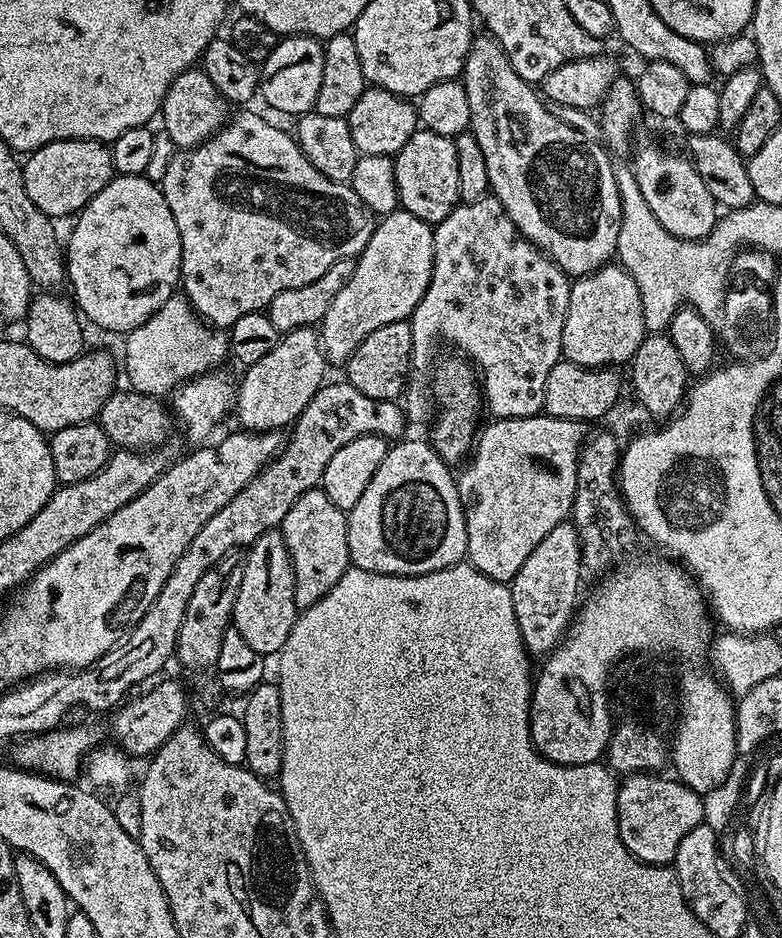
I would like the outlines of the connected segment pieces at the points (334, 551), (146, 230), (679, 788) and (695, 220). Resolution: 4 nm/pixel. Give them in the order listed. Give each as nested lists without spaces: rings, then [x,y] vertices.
[[[314,487],[282,518],[279,526],[284,535],[286,550],[292,559],[294,570],[294,602],[297,609],[303,610],[314,606],[346,574],[350,567],[350,546],[346,542],[346,530],[348,529],[348,513],[344,512],[319,488]]]
[[[113,175],[112,180],[102,190],[98,190],[98,194],[94,194],[94,198],[90,198],[90,202],[84,208],[81,208],[75,217],[76,225],[72,228],[72,233],[66,238],[66,263],[67,263],[67,283],[72,283],[71,295],[74,297],[74,303],[82,313],[83,319],[88,320],[92,324],[97,324],[100,328],[105,328],[108,332],[120,332],[119,334],[127,334],[134,331],[138,326],[142,326],[142,322],[146,322],[146,318],[150,318],[150,314],[154,314],[154,310],[158,310],[158,306],[162,306],[162,302],[166,302],[177,291],[180,284],[180,263],[182,262],[182,242],[178,238],[178,222],[174,222],[174,214],[170,214],[170,206],[166,206],[166,198],[160,193],[159,187],[155,183],[148,181],[147,175],[143,176],[122,176]]]
[[[645,770],[625,775],[619,781],[616,789],[618,830],[626,850],[630,850],[630,854],[634,854],[634,858],[640,863],[668,866],[675,861],[678,842],[682,842],[682,838],[686,838],[686,834],[690,834],[690,830],[694,830],[694,826],[704,823],[704,800],[701,793],[681,784],[679,779],[667,780],[666,777],[660,775],[664,774],[653,774],[651,771]]]
[[[648,144],[637,150],[636,157],[631,157],[632,173],[634,178],[638,178],[638,190],[642,190],[646,206],[650,206],[654,218],[658,218],[670,234],[679,240],[701,240],[710,234],[710,230],[714,230],[718,205],[714,194],[706,190],[706,182],[702,182],[702,174],[698,174],[691,159],[681,156]]]

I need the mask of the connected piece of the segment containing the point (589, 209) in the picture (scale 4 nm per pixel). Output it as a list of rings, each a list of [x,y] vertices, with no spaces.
[[[480,34],[473,35],[472,45],[464,63],[462,83],[466,90],[466,98],[470,102],[470,131],[474,138],[478,138],[478,147],[482,149],[482,154],[486,158],[486,174],[488,175],[488,186],[491,195],[496,196],[498,202],[502,202],[502,206],[510,214],[510,218],[518,226],[520,233],[535,248],[547,254],[570,278],[586,276],[588,273],[596,272],[604,267],[605,264],[609,263],[616,256],[618,232],[620,230],[620,223],[622,222],[620,191],[618,190],[618,184],[614,182],[614,170],[612,169],[613,157],[606,151],[605,145],[586,138],[586,134],[574,130],[574,126],[566,126],[566,122],[562,122],[559,115],[545,103],[541,93],[537,89],[535,92],[532,89],[535,87],[529,81],[522,79],[514,70],[514,66],[510,66],[510,58],[506,58],[506,50],[502,50],[502,46],[497,42],[495,36],[489,34],[482,34],[482,36]]]

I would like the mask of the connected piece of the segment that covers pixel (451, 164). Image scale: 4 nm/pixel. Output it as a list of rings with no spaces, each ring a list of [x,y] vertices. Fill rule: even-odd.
[[[417,130],[410,142],[406,142],[406,146],[402,146],[402,150],[394,157],[394,178],[398,182],[400,208],[431,226],[440,224],[461,203],[455,139],[427,130]]]

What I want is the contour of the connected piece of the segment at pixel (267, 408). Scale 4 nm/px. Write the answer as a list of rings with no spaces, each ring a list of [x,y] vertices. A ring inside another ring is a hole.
[[[315,327],[283,333],[274,350],[247,365],[243,369],[244,377],[239,377],[234,405],[239,427],[249,432],[274,432],[295,424],[310,398],[325,384],[324,366],[326,359]]]

